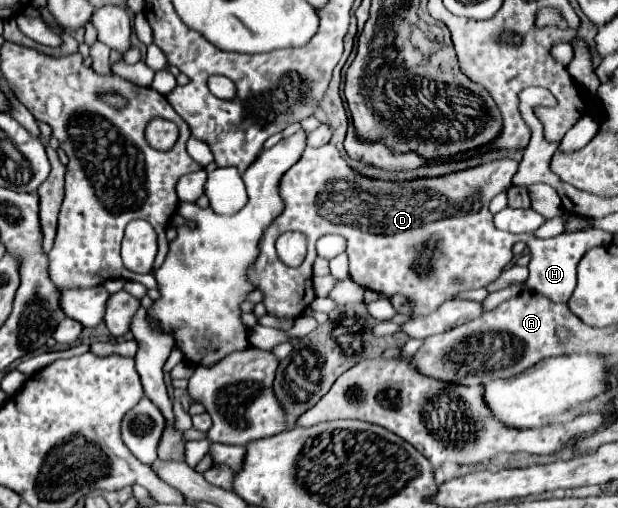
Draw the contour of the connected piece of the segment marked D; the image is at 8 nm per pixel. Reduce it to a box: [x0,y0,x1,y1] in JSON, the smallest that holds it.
[246,143,522,321]

